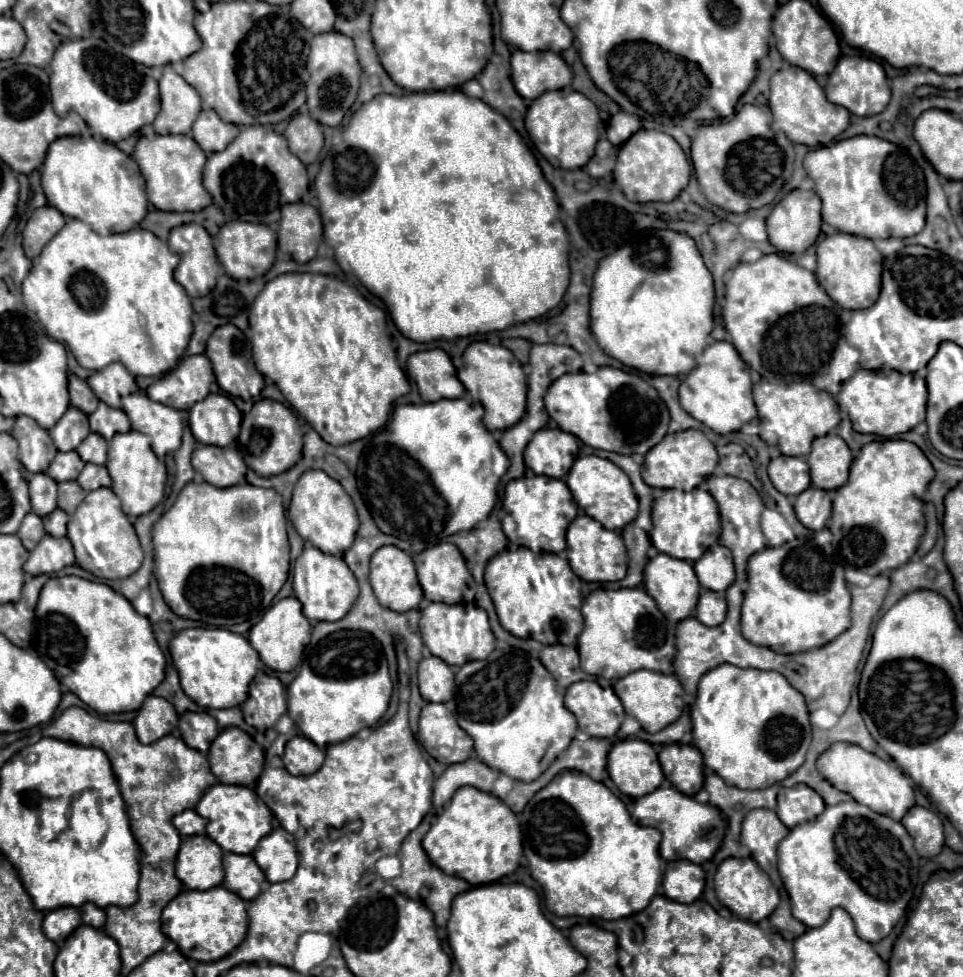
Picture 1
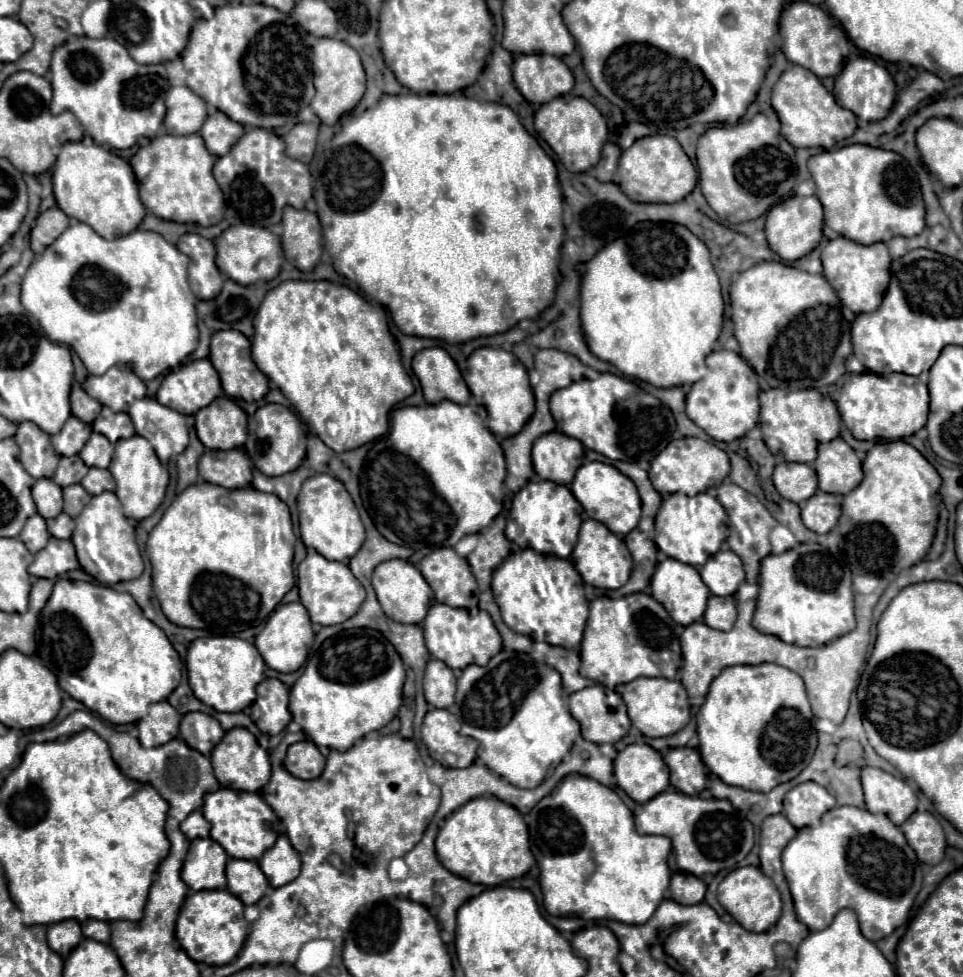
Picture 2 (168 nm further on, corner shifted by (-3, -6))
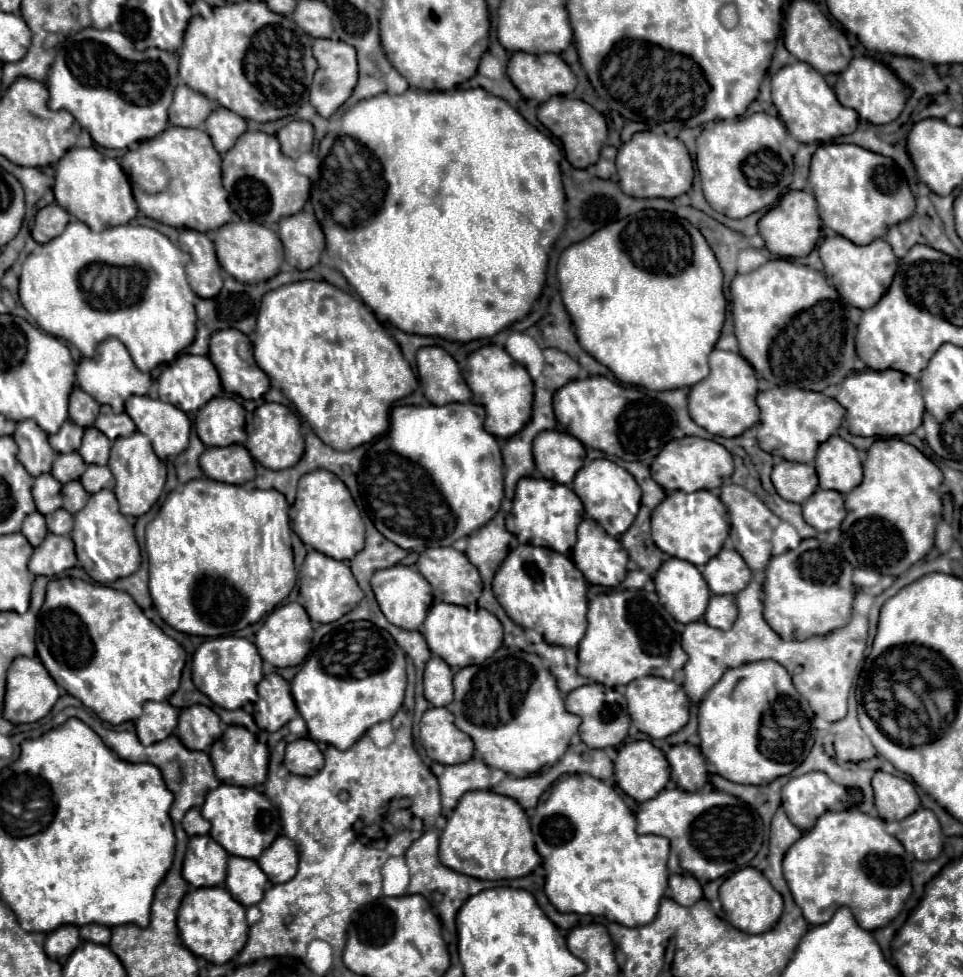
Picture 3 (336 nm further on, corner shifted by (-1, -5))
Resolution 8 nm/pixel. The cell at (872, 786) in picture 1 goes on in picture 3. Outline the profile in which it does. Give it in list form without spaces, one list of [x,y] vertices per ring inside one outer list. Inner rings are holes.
[[[875,772],[871,786],[875,794],[875,808],[879,818],[885,822],[899,822],[919,808],[915,786],[905,778],[897,778],[887,772]]]

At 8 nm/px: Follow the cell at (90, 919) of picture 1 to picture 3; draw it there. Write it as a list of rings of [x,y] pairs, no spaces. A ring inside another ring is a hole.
[[[87,924],[87,926],[81,926],[79,932],[81,932],[81,938],[83,938],[83,940],[99,942],[99,944],[107,944],[109,938],[111,938],[111,930],[109,930],[107,926],[101,926],[101,924]]]

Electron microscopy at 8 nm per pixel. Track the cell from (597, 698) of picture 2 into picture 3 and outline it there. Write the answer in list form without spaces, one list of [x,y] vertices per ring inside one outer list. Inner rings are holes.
[[[587,684],[567,694],[565,706],[571,714],[581,716],[583,722],[579,726],[579,736],[589,748],[609,748],[625,740],[629,730],[629,714],[625,698],[618,691],[605,688],[601,684]]]

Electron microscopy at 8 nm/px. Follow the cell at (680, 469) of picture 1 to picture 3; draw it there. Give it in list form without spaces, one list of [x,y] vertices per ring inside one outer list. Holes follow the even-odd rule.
[[[697,436],[671,440],[659,456],[651,464],[653,480],[663,486],[667,492],[683,490],[683,492],[697,492],[697,490],[713,490],[719,488],[723,478],[733,474],[733,458],[731,454],[713,440],[703,440]]]

